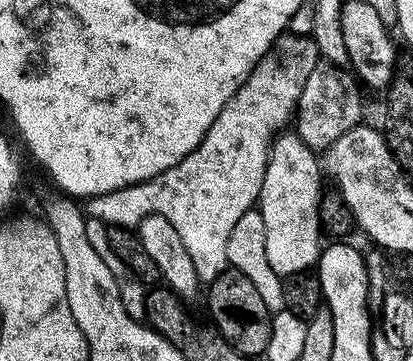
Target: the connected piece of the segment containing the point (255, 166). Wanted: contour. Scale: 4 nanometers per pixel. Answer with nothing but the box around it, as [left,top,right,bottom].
[84,32,320,281]

